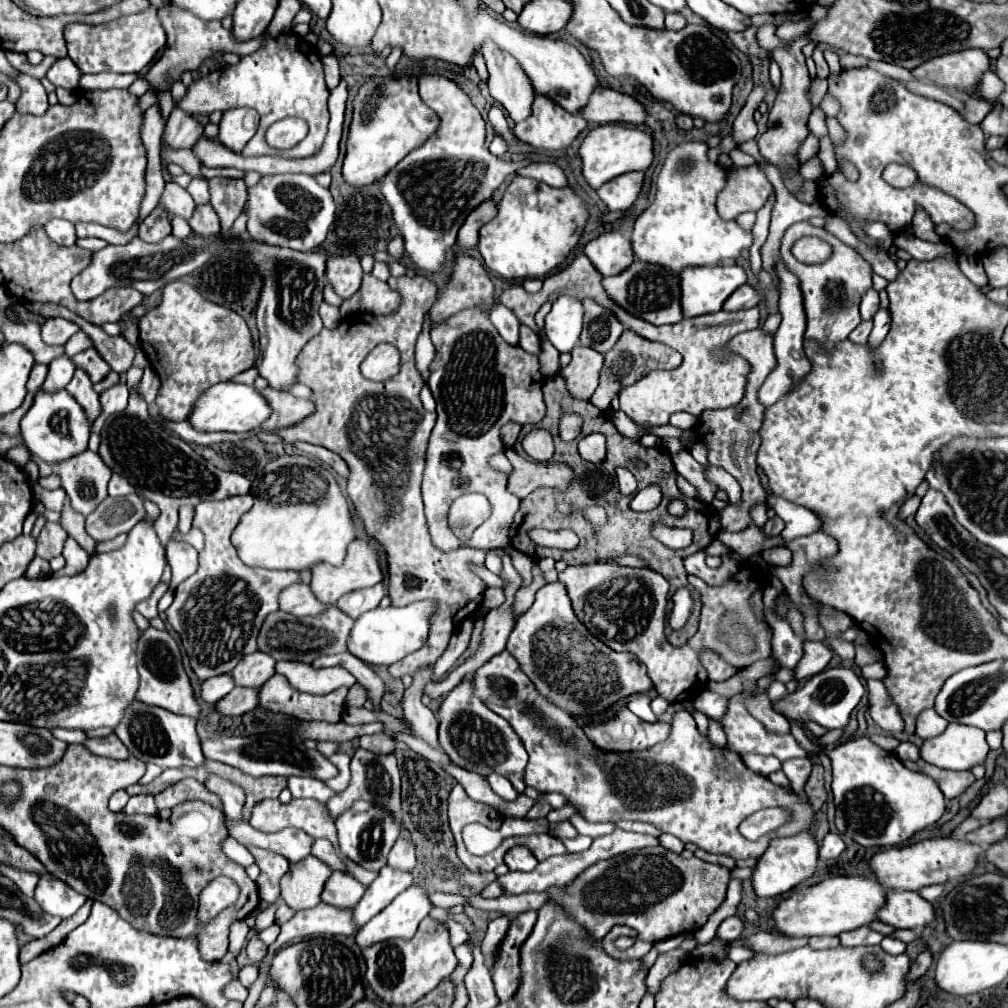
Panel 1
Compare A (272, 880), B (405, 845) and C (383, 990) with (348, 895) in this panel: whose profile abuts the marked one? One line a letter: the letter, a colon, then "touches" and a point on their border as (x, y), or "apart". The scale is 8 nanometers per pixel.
A: apart
B: apart
C: apart

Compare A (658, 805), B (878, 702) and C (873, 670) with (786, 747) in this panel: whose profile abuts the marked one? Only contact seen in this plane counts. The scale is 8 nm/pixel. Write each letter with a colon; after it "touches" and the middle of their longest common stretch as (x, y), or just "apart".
A: touches (733, 751)
B: apart
C: apart

